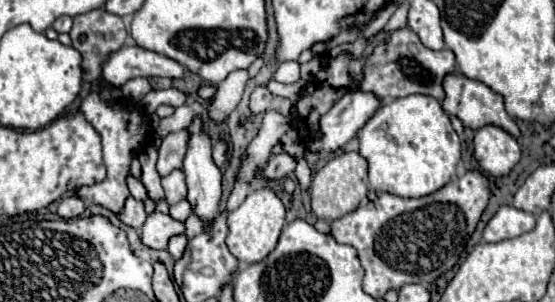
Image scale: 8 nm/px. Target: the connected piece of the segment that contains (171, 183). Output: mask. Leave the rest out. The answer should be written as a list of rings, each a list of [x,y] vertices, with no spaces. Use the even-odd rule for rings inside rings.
[[[180,169],[172,171],[162,179],[162,187],[166,191],[166,203],[174,205],[182,199],[186,199],[186,183],[184,183],[184,173]]]

